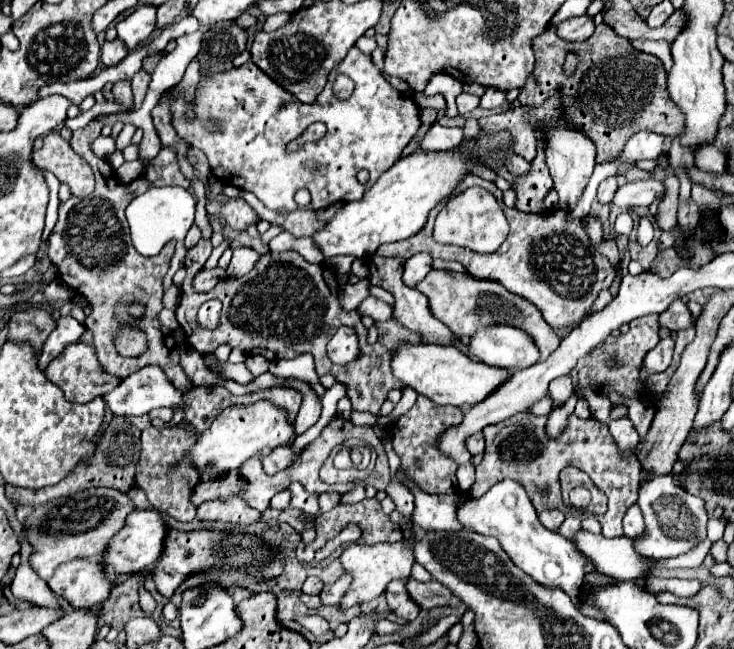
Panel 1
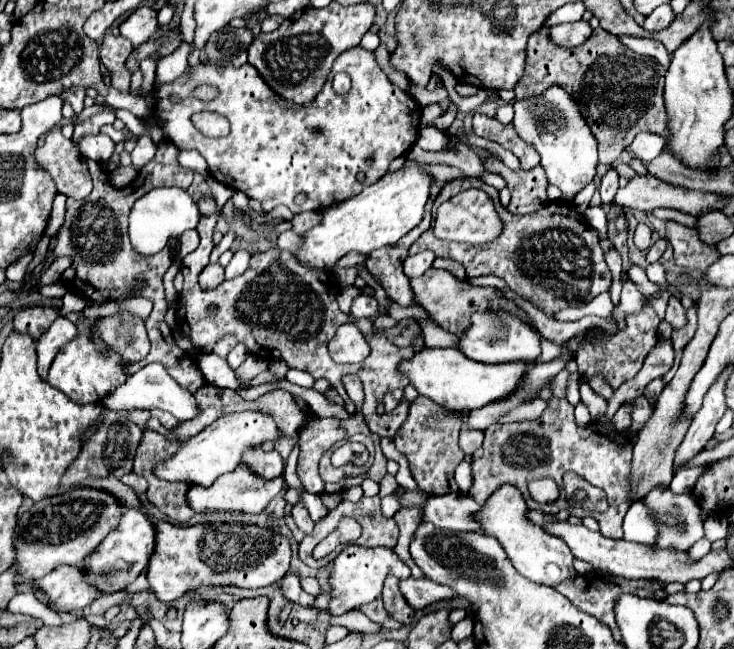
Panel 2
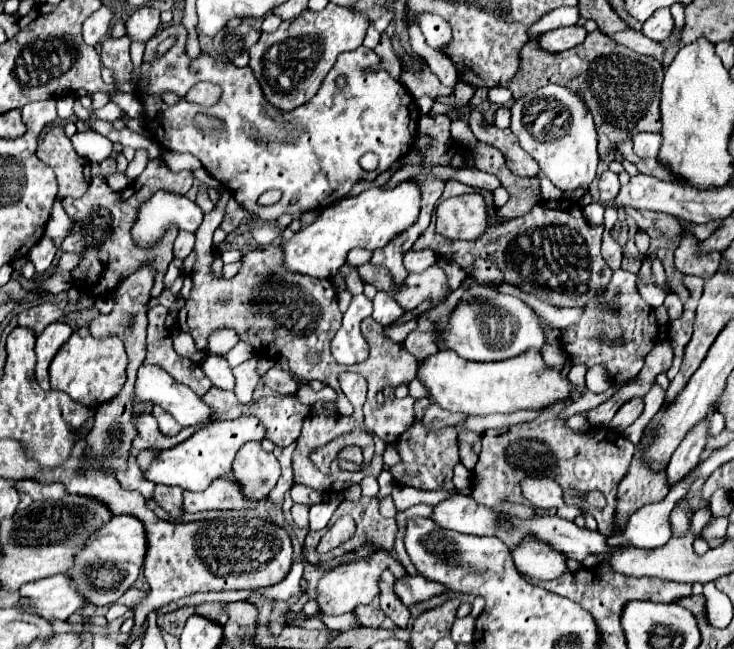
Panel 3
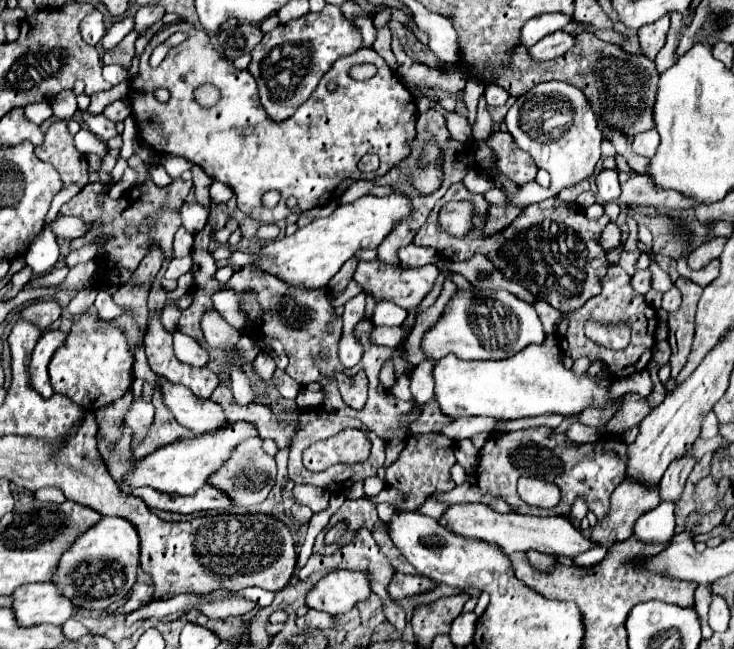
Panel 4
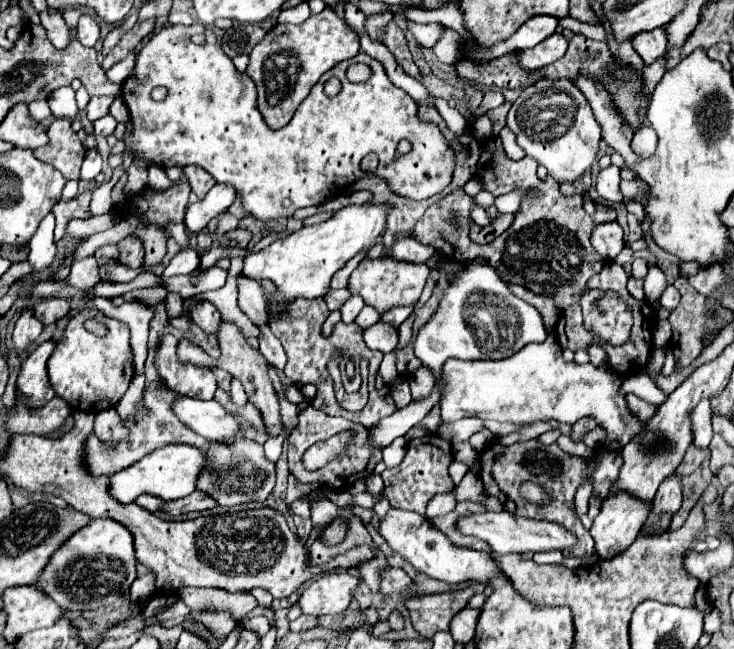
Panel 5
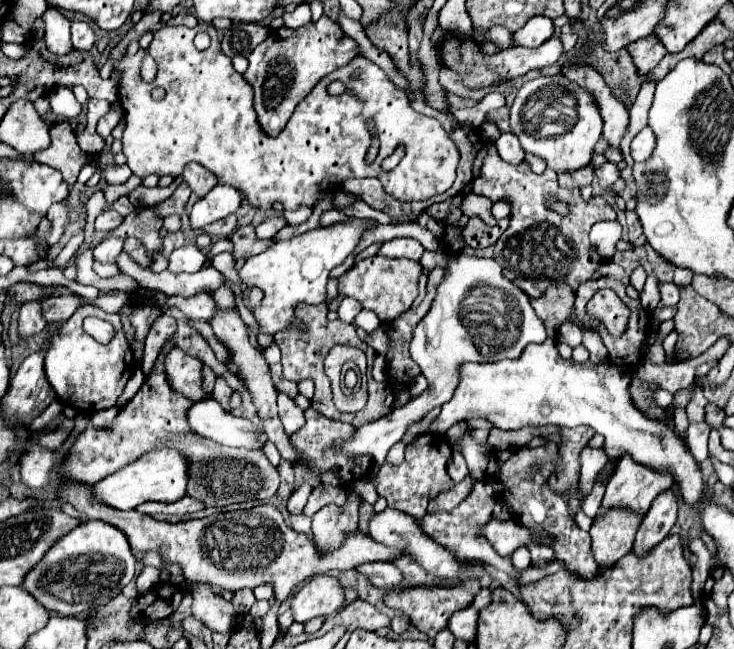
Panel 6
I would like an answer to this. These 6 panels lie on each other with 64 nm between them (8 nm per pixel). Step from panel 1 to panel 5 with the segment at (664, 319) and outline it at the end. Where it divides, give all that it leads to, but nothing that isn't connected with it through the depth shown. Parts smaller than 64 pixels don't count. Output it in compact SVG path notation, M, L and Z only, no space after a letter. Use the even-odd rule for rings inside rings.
M668 286L668 288L664 290L664 294L660 296L658 302L660 302L664 308L674 310L674 308L678 306L678 302L680 302L680 292L678 292L674 286Z

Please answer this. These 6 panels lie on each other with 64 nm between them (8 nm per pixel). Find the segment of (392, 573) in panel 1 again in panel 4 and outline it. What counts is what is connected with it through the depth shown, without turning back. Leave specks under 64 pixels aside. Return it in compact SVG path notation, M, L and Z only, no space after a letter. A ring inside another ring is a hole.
M338 570L320 578L306 596L306 604L326 614L346 614L372 594L368 572Z

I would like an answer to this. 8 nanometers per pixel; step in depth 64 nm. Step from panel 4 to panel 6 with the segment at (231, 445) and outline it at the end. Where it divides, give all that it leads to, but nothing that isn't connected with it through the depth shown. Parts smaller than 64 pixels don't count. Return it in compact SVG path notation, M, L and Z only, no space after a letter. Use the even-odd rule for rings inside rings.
M160 448L144 454L136 462L120 468L118 472L106 476L94 484L96 500L114 506L118 510L132 510L146 500L156 502L176 502L186 496L184 488L188 486L188 456L176 452L174 448Z

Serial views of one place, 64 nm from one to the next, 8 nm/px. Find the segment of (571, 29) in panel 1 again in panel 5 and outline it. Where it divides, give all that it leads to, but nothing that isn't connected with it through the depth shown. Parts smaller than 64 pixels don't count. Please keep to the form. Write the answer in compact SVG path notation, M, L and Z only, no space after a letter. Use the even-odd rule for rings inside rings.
M556 32L556 34L548 36L546 40L542 40L536 48L520 52L520 64L526 70L536 70L536 68L548 66L548 64L556 62L558 58L562 58L566 54L566 48L568 48L568 40L560 32Z

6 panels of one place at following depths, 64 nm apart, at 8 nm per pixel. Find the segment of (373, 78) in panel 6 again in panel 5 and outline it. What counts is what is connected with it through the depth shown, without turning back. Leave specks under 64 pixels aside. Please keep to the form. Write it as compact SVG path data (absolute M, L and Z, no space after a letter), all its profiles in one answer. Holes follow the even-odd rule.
M202 24L166 26L158 34L154 34L152 40L140 50L136 66L122 86L122 98L130 110L132 122L130 148L134 152L134 160L140 166L196 164L204 168L216 182L234 186L244 212L262 222L288 218L288 212L294 212L296 208L318 206L328 202L328 198L344 194L346 186L362 178L360 160L370 152L378 154L380 158L380 164L374 174L386 178L394 186L394 192L398 192L400 196L424 200L442 192L452 180L454 152L450 150L438 127L434 124L422 124L418 120L416 102L402 88L396 88L390 82L382 62L368 56L366 52L358 52L352 60L342 60L340 64L336 64L336 68L330 68L312 88L308 98L298 106L294 118L284 128L272 130L268 128L268 124L264 124L264 118L256 108L258 96L252 78L246 76L246 72L238 72L234 68L232 60L222 52L222 48L216 46L216 36L210 28L204 28ZM194 34L204 34L204 44L194 44L190 40L190 36ZM356 62L370 64L372 78L368 82L348 82L346 68ZM332 76L342 82L342 90L334 98L324 94L324 82ZM154 86L166 86L168 98L164 102L152 100L150 92ZM402 138L410 138L412 150L404 156L396 156L396 148ZM286 198L292 200L290 208L282 206L282 200Z

